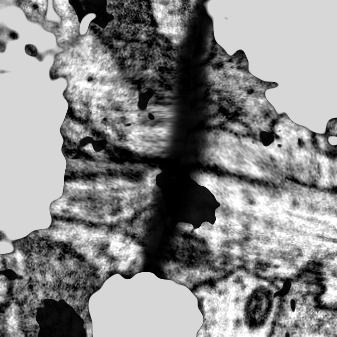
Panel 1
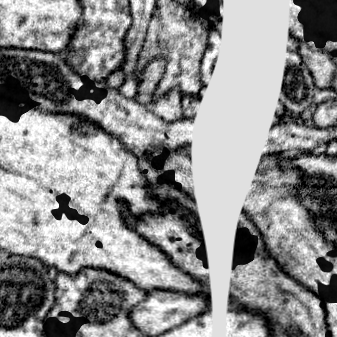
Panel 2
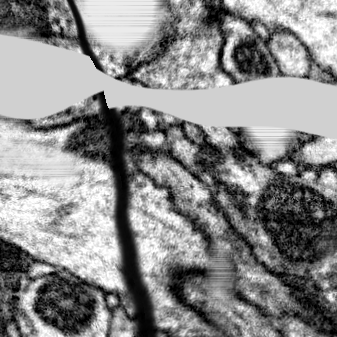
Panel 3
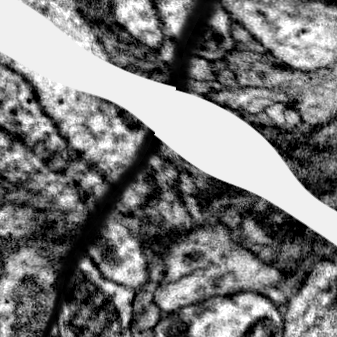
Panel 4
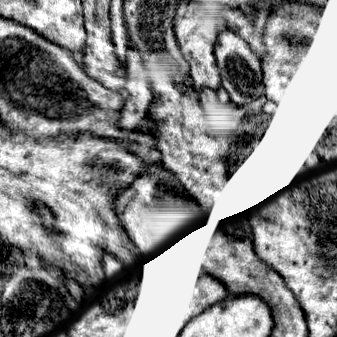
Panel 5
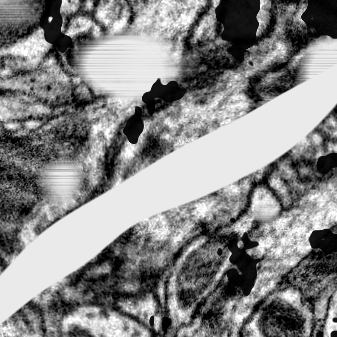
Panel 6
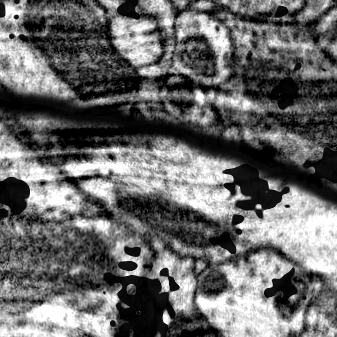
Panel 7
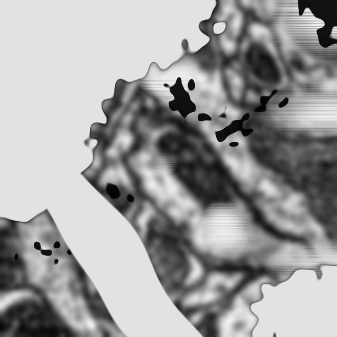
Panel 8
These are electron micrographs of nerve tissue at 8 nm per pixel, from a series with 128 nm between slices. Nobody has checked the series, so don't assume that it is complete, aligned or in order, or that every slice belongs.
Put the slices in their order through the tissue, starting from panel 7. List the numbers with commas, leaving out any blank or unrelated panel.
7, 1, 4, 6, 8, 5, 2, 3

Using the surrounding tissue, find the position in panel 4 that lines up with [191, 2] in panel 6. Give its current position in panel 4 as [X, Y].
[175, 19]

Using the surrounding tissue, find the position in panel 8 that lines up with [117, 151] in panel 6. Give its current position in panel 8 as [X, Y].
[217, 156]

